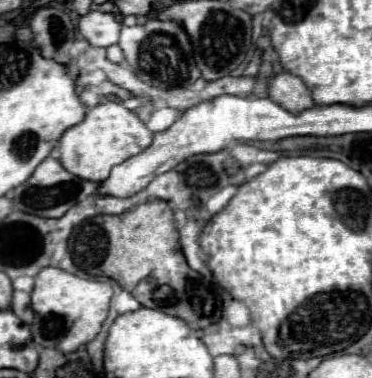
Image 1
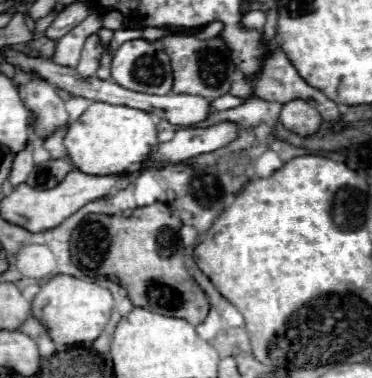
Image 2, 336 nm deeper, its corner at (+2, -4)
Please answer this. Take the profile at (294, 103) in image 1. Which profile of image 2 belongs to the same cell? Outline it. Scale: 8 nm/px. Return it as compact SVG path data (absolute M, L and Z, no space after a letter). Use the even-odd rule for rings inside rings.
M288 101L280 113L280 123L296 135L314 135L322 125L322 115L306 101Z

